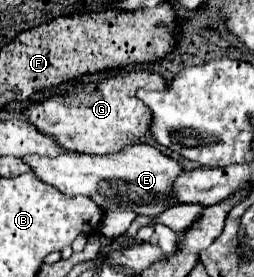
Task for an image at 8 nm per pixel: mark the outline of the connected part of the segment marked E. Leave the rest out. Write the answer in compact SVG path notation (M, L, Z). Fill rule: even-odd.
M133 144L121 152L105 156L65 152L57 158L33 154L23 156L23 160L43 182L53 184L67 196L89 196L103 212L133 212L151 218L171 206L169 188L173 188L173 176L185 170L179 160L173 160L149 144Z

